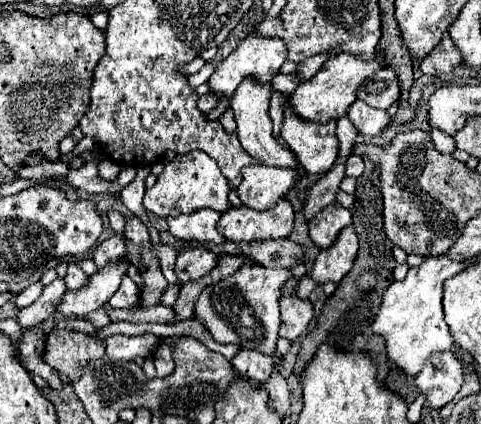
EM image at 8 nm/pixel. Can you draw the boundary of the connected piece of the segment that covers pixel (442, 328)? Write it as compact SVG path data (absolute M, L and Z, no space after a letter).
M424 256L424 264L420 268L410 268L404 280L392 282L384 290L380 310L370 330L384 338L388 362L406 376L416 376L430 354L452 348L454 340L442 312L442 284L446 278L462 270L464 262L460 260L448 260L448 256Z

